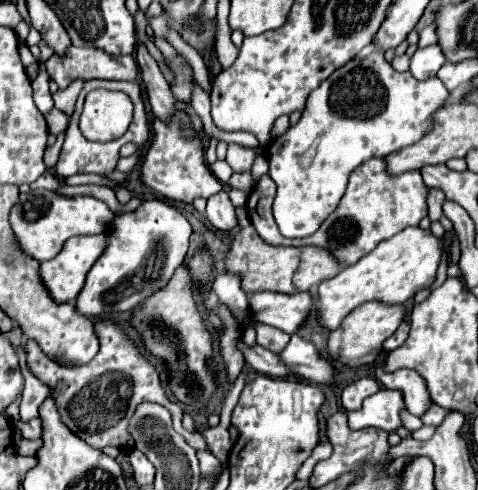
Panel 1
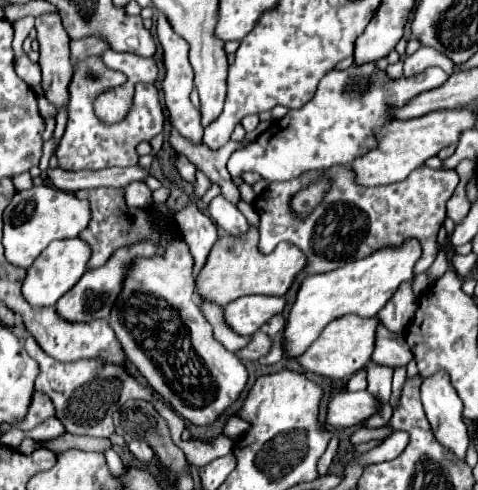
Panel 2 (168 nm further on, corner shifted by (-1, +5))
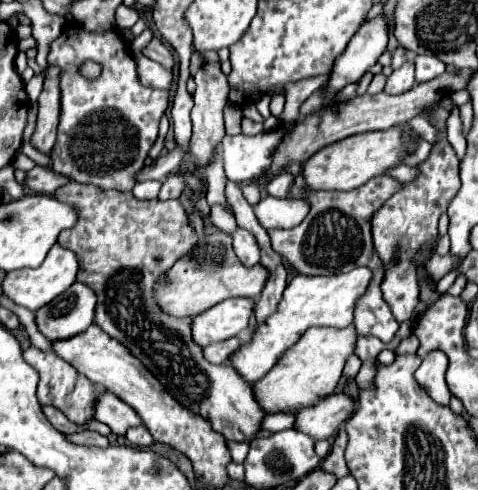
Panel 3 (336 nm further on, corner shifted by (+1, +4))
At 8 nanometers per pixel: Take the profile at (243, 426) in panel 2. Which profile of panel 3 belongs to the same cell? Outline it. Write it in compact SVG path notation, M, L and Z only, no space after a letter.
M266 414L262 420L262 430L268 430L268 432L280 432L280 430L292 430L292 428L296 428L294 414Z

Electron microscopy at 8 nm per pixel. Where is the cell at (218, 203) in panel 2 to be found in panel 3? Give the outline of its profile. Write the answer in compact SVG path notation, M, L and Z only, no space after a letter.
M236 228L236 232L232 234L232 242L234 242L234 252L236 256L240 258L242 264L246 266L254 266L260 262L260 250L258 250L258 244L254 240L254 236L244 230L244 228Z

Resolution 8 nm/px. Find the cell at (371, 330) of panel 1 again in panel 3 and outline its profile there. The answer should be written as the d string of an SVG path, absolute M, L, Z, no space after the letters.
M352 324L348 328L308 328L308 332L300 338L300 344L290 348L284 354L284 360L280 360L280 364L276 364L268 376L254 384L254 394L264 412L276 414L286 410L300 410L324 396L330 396L342 378L348 356L354 354L356 340L358 332Z

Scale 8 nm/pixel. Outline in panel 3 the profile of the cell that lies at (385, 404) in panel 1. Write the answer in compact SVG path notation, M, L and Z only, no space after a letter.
M344 392L330 394L318 400L314 406L306 406L296 416L296 430L312 436L314 440L330 438L340 430L356 410L356 400Z

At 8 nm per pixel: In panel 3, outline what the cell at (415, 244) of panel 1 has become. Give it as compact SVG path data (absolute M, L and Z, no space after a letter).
M366 266L354 268L346 274L294 276L284 290L284 296L280 300L280 308L276 310L276 314L272 314L264 324L258 324L252 338L242 344L240 352L232 356L230 364L248 382L258 382L278 364L280 356L288 348L292 348L310 326L334 326L334 328L350 326L354 322L356 302L364 296L370 282L372 282L372 270Z

